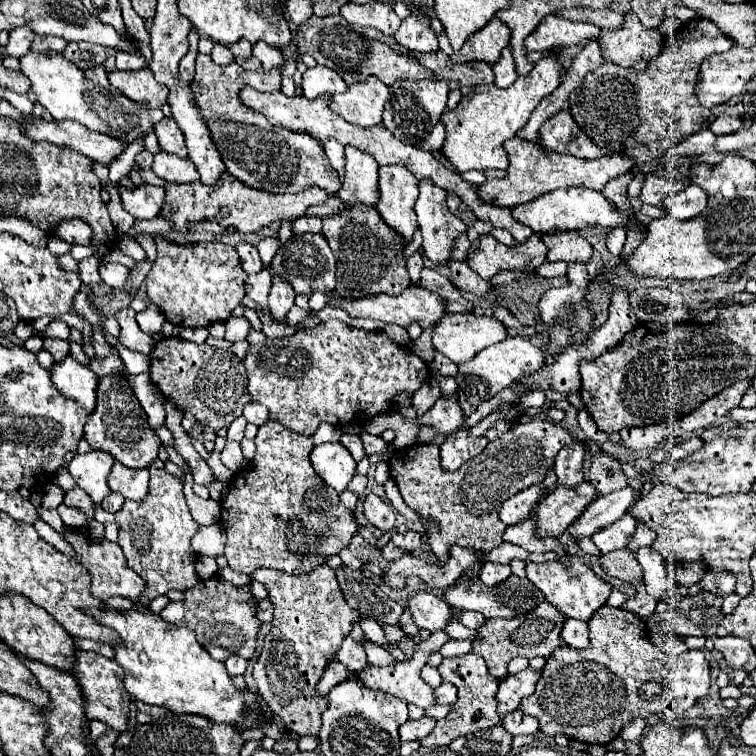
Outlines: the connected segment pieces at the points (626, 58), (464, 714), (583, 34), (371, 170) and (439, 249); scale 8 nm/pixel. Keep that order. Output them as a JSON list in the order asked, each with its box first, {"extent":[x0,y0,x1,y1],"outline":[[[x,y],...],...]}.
[{"extent":[599,9,661,71],"outline":[[[633,9],[623,13],[623,25],[619,29],[603,29],[599,39],[603,43],[605,61],[633,67],[637,71],[643,71],[661,51],[659,31],[647,31]]]},{"extent":[421,653,499,747],"outline":[[[467,653],[467,655],[461,655],[461,657],[443,659],[437,669],[439,669],[443,681],[449,681],[449,683],[453,683],[457,687],[459,699],[451,707],[451,713],[445,719],[437,721],[435,729],[431,731],[431,735],[427,735],[425,739],[421,739],[421,745],[425,745],[425,747],[449,745],[455,737],[461,737],[461,735],[467,735],[467,733],[475,733],[479,729],[487,729],[487,727],[499,723],[499,715],[495,711],[495,707],[497,707],[497,701],[495,701],[497,679],[493,679],[489,675],[483,657]]]},{"extent":[525,15,601,51],"outline":[[[547,15],[537,25],[535,33],[527,37],[525,45],[527,51],[549,51],[549,49],[565,49],[573,43],[579,43],[583,39],[593,39],[601,33],[601,29],[589,25],[589,23],[577,23],[567,21],[557,15]]]},{"extent":[339,145,379,205],"outline":[[[351,145],[345,147],[345,177],[343,177],[343,185],[339,189],[339,197],[349,203],[369,203],[375,205],[379,201],[379,163],[359,151],[359,149],[351,149]]]},{"extent":[415,181,467,265],"outline":[[[419,181],[415,211],[423,233],[423,255],[441,265],[451,259],[455,237],[467,231],[467,225],[449,211],[445,197],[447,193],[437,185],[431,185],[431,181]]]}]

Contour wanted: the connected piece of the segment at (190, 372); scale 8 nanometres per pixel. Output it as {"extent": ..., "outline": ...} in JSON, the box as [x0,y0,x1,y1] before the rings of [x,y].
{"extent":[151,337,251,431],"outline":[[[163,337],[155,343],[155,353],[151,353],[151,381],[157,385],[157,389],[165,395],[169,403],[183,411],[191,411],[195,419],[211,427],[213,431],[219,431],[221,427],[229,427],[233,419],[237,419],[243,413],[243,407],[251,401],[247,393],[247,373],[243,367],[243,361],[233,351],[215,349],[207,343],[197,345],[191,341],[185,341],[181,337]]]}

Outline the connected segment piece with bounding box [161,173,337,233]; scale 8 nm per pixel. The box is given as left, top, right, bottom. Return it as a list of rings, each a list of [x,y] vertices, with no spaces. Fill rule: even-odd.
[[[223,173],[219,179],[219,185],[203,185],[201,181],[195,181],[191,185],[165,185],[165,205],[161,211],[161,217],[171,219],[175,223],[175,231],[187,233],[187,225],[191,221],[199,219],[213,219],[223,227],[235,227],[241,233],[253,233],[263,229],[271,221],[279,219],[297,219],[305,215],[309,207],[323,205],[329,199],[337,199],[337,195],[323,193],[323,189],[305,189],[297,195],[271,195],[271,193],[259,193],[259,189],[247,189],[241,181],[235,181],[231,173]]]

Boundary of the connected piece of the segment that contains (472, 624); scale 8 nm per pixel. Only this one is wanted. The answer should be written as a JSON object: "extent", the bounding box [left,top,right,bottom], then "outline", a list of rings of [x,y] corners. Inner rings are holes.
{"extent":[457,611,485,629],"outline":[[[465,611],[465,613],[459,613],[459,615],[457,615],[457,621],[459,621],[461,625],[469,627],[469,629],[479,629],[479,627],[483,625],[485,617],[479,615],[479,613],[473,613],[473,611]]]}

